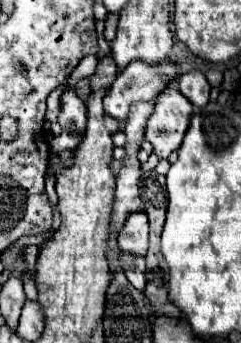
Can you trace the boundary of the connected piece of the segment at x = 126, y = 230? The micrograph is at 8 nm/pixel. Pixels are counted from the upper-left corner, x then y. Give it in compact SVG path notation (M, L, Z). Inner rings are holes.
M144 212L130 214L126 226L118 234L118 246L132 256L146 256L148 250L148 218Z

